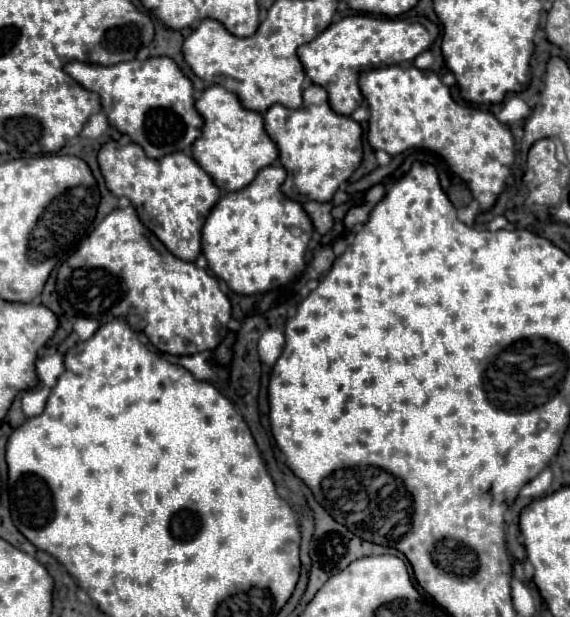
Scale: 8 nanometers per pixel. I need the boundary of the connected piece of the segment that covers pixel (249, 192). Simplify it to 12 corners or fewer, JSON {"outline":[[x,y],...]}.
{"outline":[[262,168],[202,228],[214,276],[238,294],[306,268],[312,222]]}

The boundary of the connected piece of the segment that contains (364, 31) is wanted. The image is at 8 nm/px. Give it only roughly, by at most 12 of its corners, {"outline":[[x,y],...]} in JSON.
{"outline":[[358,14],[300,46],[306,76],[350,116],[362,70],[412,62],[436,24]]}

